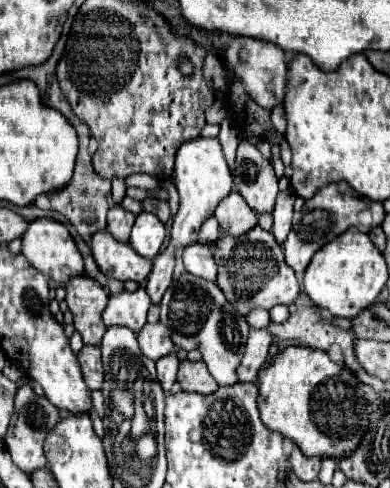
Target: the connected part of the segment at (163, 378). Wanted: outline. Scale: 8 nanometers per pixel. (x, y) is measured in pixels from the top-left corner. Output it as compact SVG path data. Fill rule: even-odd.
M176 353L170 357L162 357L156 361L156 371L158 371L158 381L162 385L162 391L168 393L176 381L176 371L178 371L178 359Z

